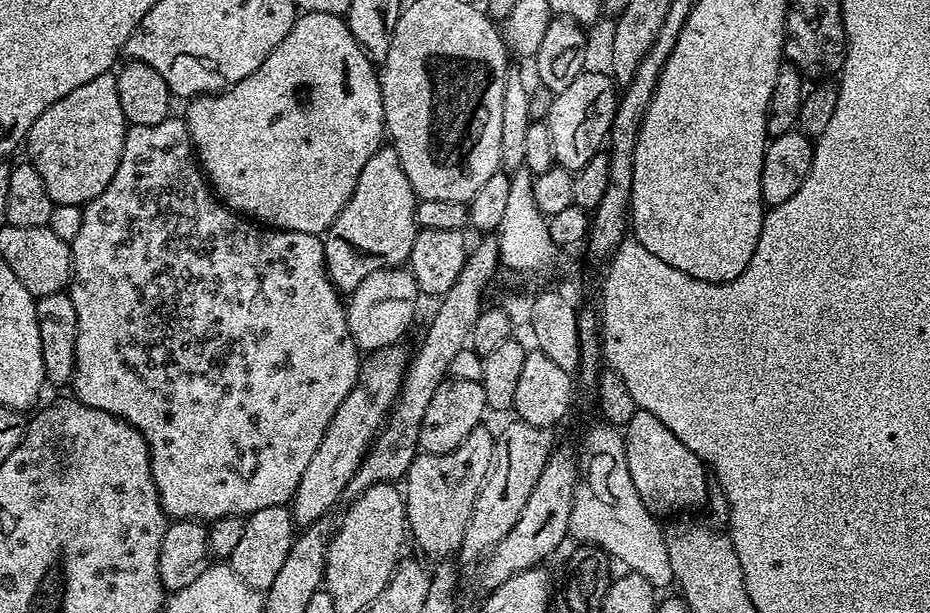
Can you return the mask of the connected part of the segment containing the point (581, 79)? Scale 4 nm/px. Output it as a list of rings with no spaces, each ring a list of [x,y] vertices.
[[[607,71],[604,72],[580,72],[578,78],[566,86],[566,90],[552,97],[552,105],[546,113],[546,123],[550,126],[550,139],[554,142],[556,164],[561,168],[582,169],[603,149],[600,147],[605,147],[616,113],[618,85]]]

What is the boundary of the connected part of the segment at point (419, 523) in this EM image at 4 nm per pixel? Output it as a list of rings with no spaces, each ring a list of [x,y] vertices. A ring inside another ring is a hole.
[[[481,426],[470,430],[462,446],[450,450],[450,454],[417,454],[408,468],[408,475],[402,484],[406,528],[411,543],[413,540],[432,562],[447,561],[453,554],[459,553],[478,490],[482,490],[492,468],[497,443],[494,432],[492,436],[487,426]]]

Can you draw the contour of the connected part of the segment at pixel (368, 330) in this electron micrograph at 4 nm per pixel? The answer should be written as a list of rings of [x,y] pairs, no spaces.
[[[407,267],[374,270],[374,274],[364,278],[351,292],[346,304],[350,334],[356,347],[361,353],[371,354],[382,348],[399,345],[416,316],[416,303],[419,300],[422,300],[420,287]]]

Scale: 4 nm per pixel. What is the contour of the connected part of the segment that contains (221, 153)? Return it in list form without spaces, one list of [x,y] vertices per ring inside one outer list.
[[[304,12],[297,15],[294,26],[278,46],[274,46],[272,53],[246,78],[224,89],[222,92],[197,96],[191,101],[186,115],[188,133],[192,139],[192,147],[197,161],[212,189],[225,204],[234,212],[243,214],[261,225],[286,232],[315,232],[323,234],[338,218],[338,214],[346,206],[350,194],[354,194],[354,186],[358,186],[358,174],[362,174],[362,166],[370,162],[373,154],[382,147],[386,136],[384,127],[384,103],[377,69],[369,60],[360,43],[348,28],[348,21],[344,16],[322,14],[321,12]]]

